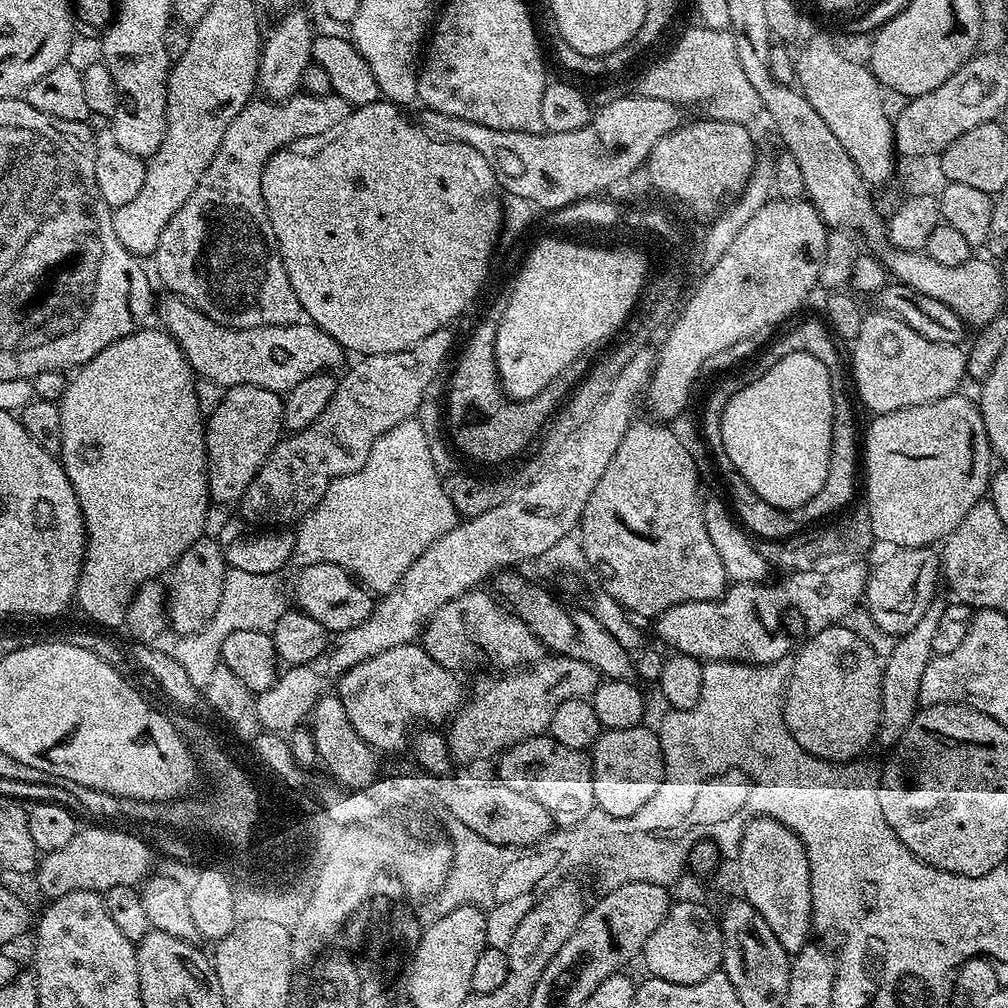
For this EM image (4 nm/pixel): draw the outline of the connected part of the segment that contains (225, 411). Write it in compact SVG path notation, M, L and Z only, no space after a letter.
M239 384L225 391L218 410L207 417L204 430L204 448L208 452L208 494L215 503L225 506L235 505L246 494L246 486L254 482L258 470L282 439L284 427L284 402L279 392L271 392L262 386Z

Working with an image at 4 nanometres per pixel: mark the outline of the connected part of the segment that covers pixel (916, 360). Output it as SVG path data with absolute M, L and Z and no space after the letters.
M883 310L868 312L856 339L851 341L852 376L856 379L855 395L869 408L869 413L893 412L910 406L922 406L926 402L938 402L938 398L946 398L957 391L960 383L965 383L968 370L968 357L965 349L959 344L946 342L930 342L930 338L922 338L918 330L910 330L906 322L896 316L889 316Z

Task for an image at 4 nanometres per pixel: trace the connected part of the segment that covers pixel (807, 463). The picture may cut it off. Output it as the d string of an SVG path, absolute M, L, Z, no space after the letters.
M791 352L781 357L778 362L769 364L766 374L762 374L762 378L758 378L754 382L743 385L732 395L730 402L726 402L726 410L722 414L722 422L720 423L722 426L722 446L726 450L730 462L734 462L738 474L742 474L742 478L746 478L748 485L751 486L763 500L770 502L770 506L781 510L800 510L811 502L814 498L814 494L818 494L818 490L822 490L822 486L826 482L826 474L830 466L833 418L834 398L830 390L830 374L826 370L826 366L822 366L822 362L818 362L818 358L814 358L814 354Z

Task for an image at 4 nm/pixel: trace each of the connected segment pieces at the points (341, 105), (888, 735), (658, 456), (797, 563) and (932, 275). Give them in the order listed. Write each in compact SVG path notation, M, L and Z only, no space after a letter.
M297 94L286 101L253 98L248 105L226 126L222 146L214 154L214 162L202 174L194 194L182 202L178 214L170 218L166 230L154 253L156 272L169 293L181 296L193 304L202 314L214 322L231 328L261 328L262 326L286 326L302 320L298 294L286 278L280 250L276 247L276 235L270 226L268 211L262 198L262 170L276 152L287 149L295 140L308 140L311 136L324 136L343 128L350 118L353 105L338 95L314 98Z
M934 598L922 614L922 622L914 626L905 636L899 637L896 644L888 652L888 660L883 661L882 667L882 710L880 711L880 731L878 733L879 743L895 745L903 732L910 726L910 722L916 717L921 707L920 691L922 690L922 674L926 674L926 666L932 661L934 655L934 634L938 627L938 621L942 619L942 610L945 601Z
M637 419L626 430L606 474L598 478L590 502L580 518L578 535L588 567L601 572L608 581L603 591L620 603L629 613L655 618L670 606L691 600L716 600L724 595L730 581L706 534L704 506L700 496L700 476L696 473L696 460L688 448L663 423L651 424Z
M867 511L851 512L831 522L820 522L815 526L805 527L784 540L757 539L755 545L758 554L766 558L769 569L781 568L779 571L784 574L793 572L826 574L826 570L838 570L841 566L861 563L865 559L863 556L871 550L872 544L874 545L874 537L870 530Z
M889 247L887 251L882 256L882 263L893 281L910 286L922 294L930 294L930 298L938 298L938 302L944 302L954 314L958 314L965 325L972 327L973 324L973 329L979 330L1005 311L1006 285L1000 277L999 267L991 259L973 258L962 262L962 266L941 266L923 250L907 252L901 248Z

